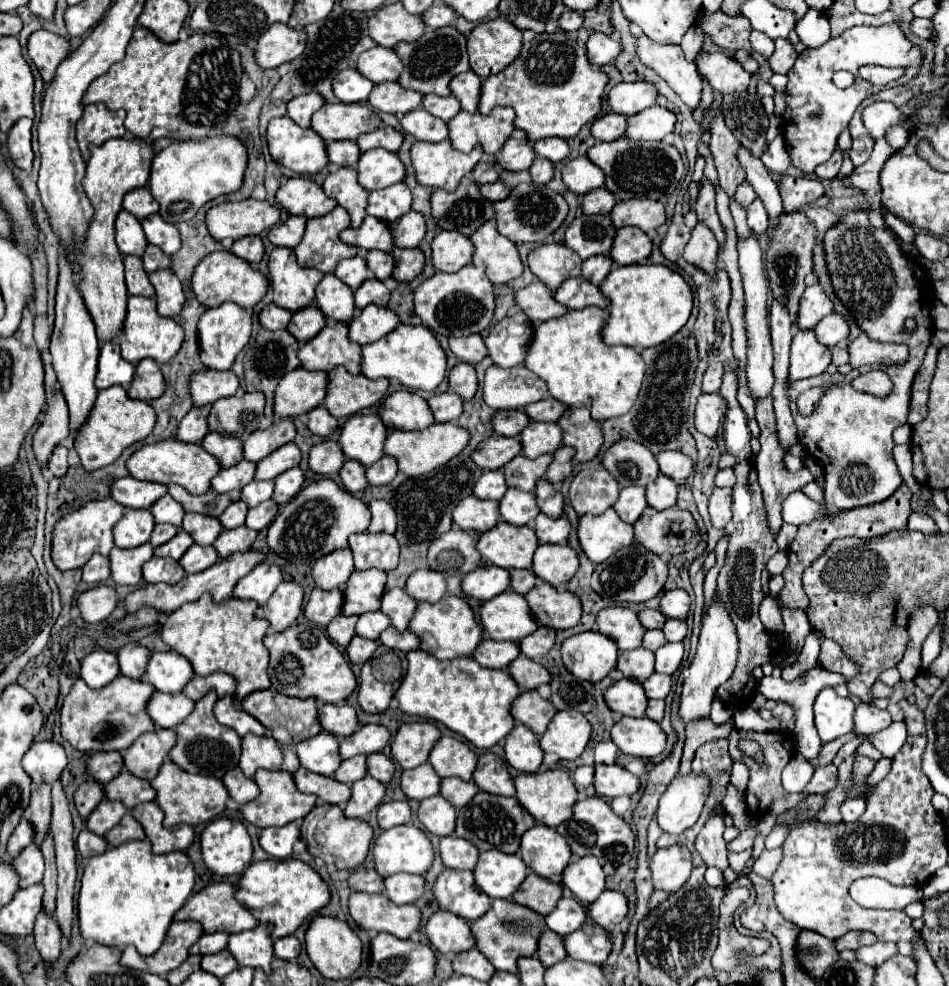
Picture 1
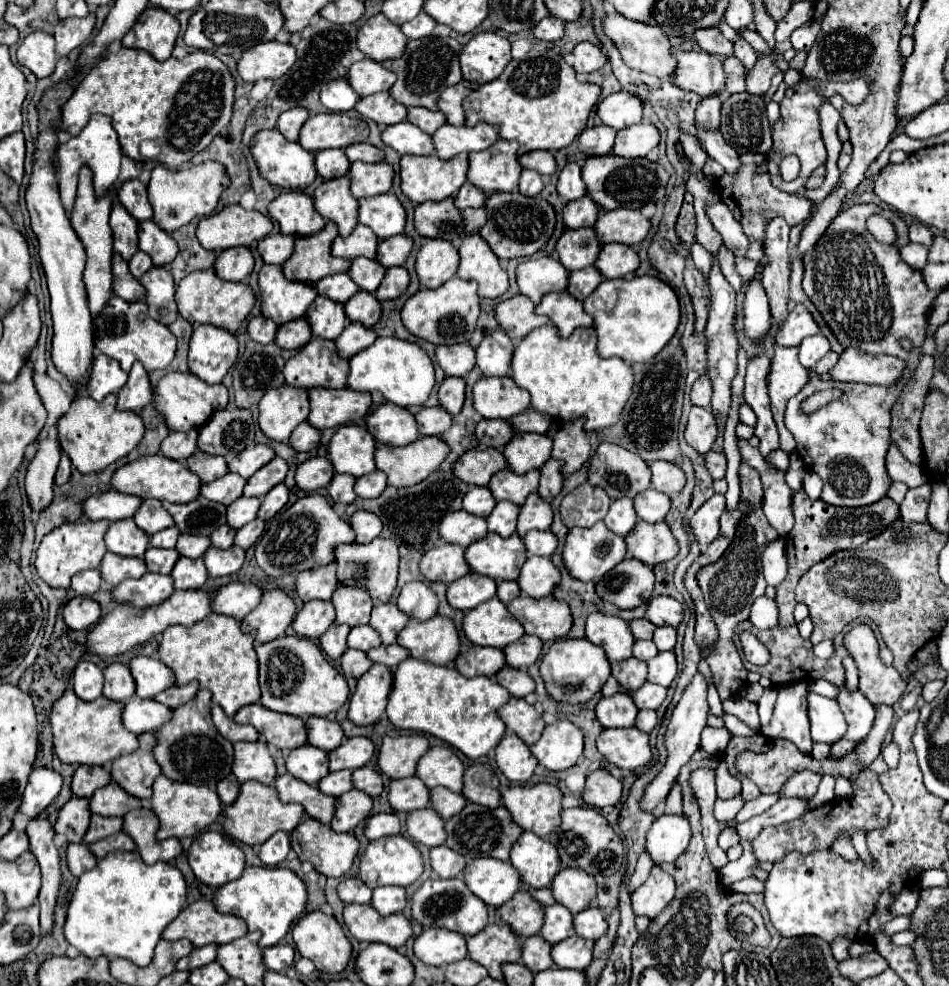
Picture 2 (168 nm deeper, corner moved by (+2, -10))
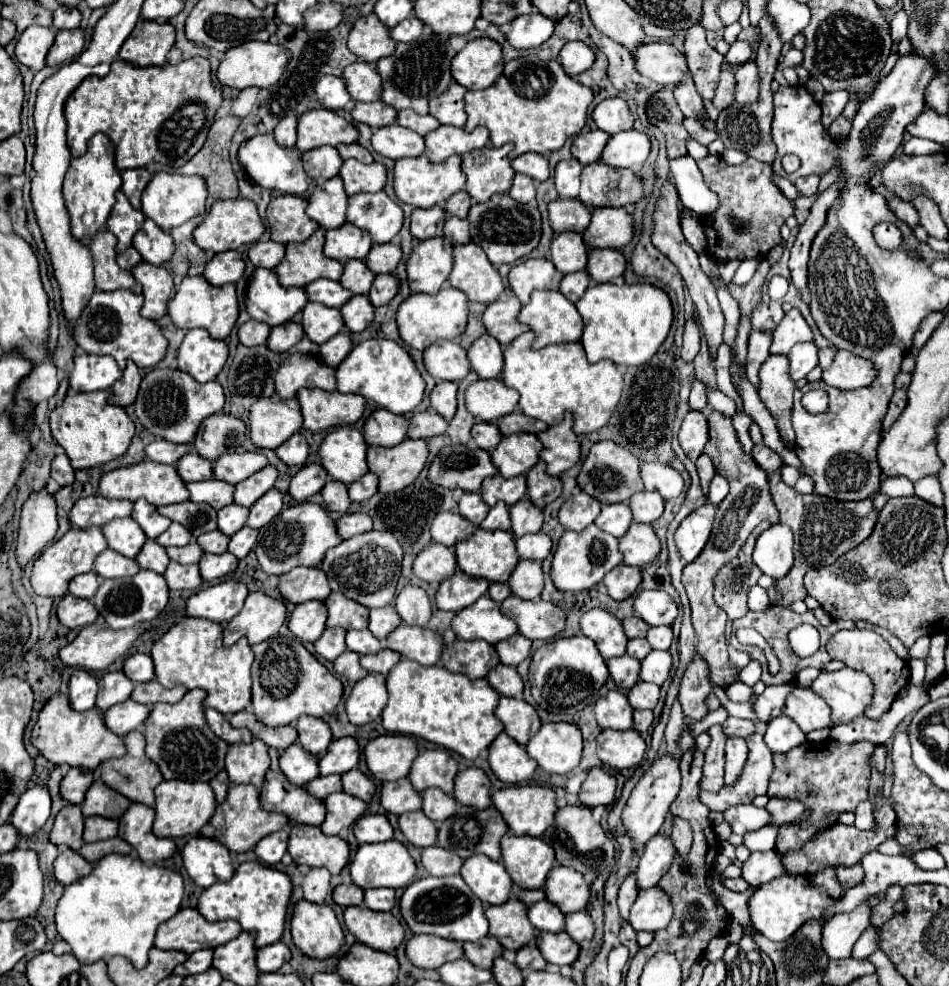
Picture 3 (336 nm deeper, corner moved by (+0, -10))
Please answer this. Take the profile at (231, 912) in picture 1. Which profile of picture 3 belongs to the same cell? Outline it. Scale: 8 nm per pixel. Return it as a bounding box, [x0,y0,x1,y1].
[154,909,242,953]

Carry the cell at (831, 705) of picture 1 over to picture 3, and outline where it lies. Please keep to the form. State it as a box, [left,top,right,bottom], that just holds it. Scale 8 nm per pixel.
[782,689,830,733]

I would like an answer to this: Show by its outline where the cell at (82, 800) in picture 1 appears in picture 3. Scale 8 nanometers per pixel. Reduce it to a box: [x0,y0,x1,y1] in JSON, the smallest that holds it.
[48,805,84,851]

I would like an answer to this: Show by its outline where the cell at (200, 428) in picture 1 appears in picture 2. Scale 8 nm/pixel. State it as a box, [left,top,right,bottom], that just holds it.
[162,429,198,461]

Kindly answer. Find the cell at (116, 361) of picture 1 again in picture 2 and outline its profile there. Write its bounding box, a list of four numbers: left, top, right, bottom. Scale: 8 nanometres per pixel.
[88,353,126,401]

